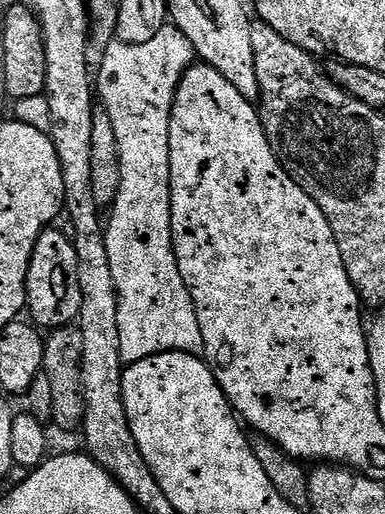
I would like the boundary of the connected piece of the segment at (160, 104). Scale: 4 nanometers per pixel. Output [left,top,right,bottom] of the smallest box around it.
[94,24,204,364]

